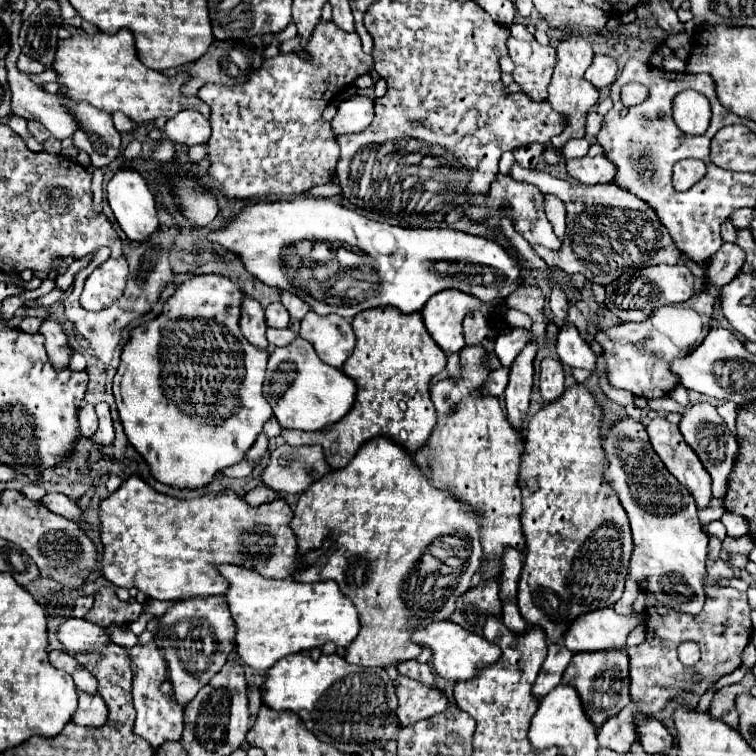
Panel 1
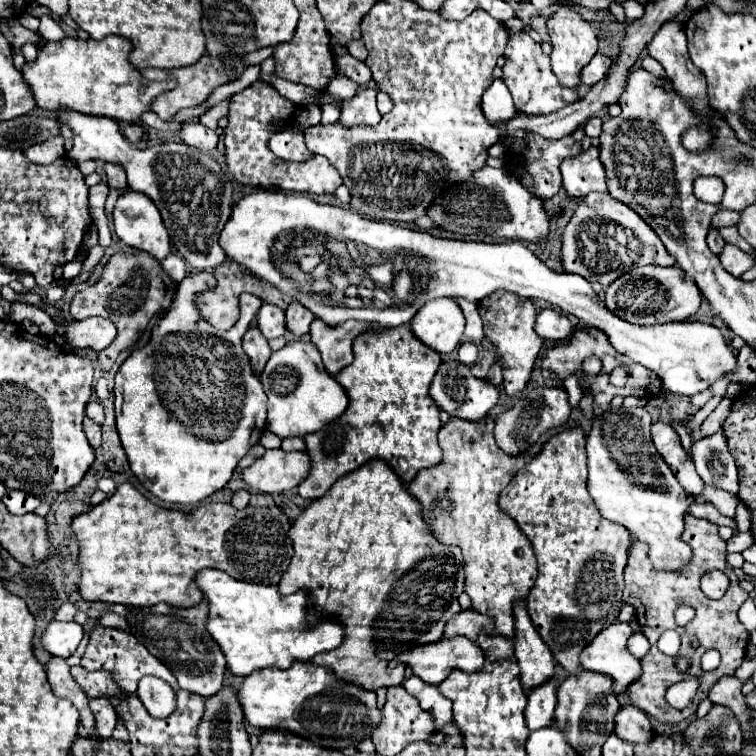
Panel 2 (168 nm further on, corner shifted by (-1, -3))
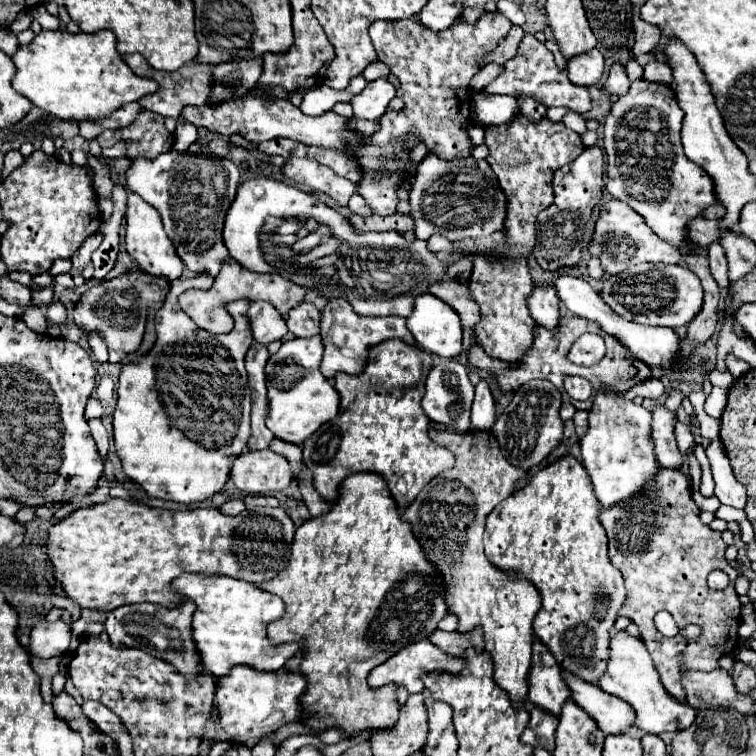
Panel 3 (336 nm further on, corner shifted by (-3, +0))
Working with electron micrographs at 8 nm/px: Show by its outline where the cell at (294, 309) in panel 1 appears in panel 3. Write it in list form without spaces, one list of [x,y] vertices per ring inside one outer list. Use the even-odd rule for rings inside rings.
[[[302,302],[288,312],[286,324],[296,338],[312,338],[320,334],[320,310],[310,302]]]

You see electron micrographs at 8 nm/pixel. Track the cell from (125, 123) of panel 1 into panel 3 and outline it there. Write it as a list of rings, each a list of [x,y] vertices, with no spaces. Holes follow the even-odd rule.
[[[142,110],[130,126],[122,130],[106,130],[96,140],[102,148],[110,148],[116,142],[124,140],[128,148],[126,156],[130,160],[154,160],[158,154],[168,152],[170,146],[174,146],[174,134],[166,130],[164,118],[148,110]]]

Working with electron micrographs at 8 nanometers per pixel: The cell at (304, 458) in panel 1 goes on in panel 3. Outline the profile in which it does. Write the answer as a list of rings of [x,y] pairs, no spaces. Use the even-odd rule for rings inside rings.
[[[244,450],[232,462],[230,478],[238,490],[262,496],[288,488],[292,470],[290,464],[272,450]]]

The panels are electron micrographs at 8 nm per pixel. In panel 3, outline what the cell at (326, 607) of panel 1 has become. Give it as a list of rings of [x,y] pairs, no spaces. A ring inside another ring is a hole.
[[[182,574],[172,582],[172,590],[196,604],[192,616],[192,638],[204,672],[216,678],[228,674],[228,670],[238,664],[246,664],[260,672],[278,672],[298,650],[298,644],[270,646],[266,626],[284,614],[284,604],[278,596],[266,594],[250,582],[236,578],[206,578],[204,574]]]

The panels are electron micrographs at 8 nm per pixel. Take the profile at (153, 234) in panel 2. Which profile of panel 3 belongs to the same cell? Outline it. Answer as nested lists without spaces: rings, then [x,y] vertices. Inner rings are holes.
[[[130,194],[128,196],[128,210],[126,210],[126,252],[138,262],[140,270],[150,274],[150,276],[160,276],[166,280],[176,280],[182,276],[182,260],[178,258],[174,244],[170,242],[170,238],[166,236],[164,228],[162,228],[162,220],[158,218],[158,212],[146,204],[142,198],[138,198],[138,194]]]

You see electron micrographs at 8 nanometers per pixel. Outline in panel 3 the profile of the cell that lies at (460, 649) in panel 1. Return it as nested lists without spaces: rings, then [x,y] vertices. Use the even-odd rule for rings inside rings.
[[[420,640],[414,642],[406,648],[402,648],[398,654],[394,654],[392,658],[388,658],[386,662],[382,662],[380,666],[376,666],[370,674],[368,674],[368,686],[372,690],[382,688],[386,684],[394,684],[394,686],[402,686],[406,688],[410,694],[422,692],[422,676],[426,672],[448,672],[448,674],[456,674],[464,668],[464,660],[462,658],[446,658],[446,654],[442,654],[442,650],[436,650],[436,646],[430,646],[428,640]]]

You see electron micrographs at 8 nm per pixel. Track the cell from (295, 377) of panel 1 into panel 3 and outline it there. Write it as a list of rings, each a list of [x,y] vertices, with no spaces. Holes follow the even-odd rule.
[[[314,336],[310,340],[288,340],[282,348],[268,358],[266,364],[266,386],[268,386],[268,430],[290,444],[302,444],[310,438],[324,422],[338,414],[340,396],[334,386],[322,376],[322,340]]]

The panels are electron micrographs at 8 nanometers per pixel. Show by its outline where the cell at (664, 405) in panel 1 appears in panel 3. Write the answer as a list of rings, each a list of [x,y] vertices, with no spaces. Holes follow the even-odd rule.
[[[716,368],[712,369],[709,373],[708,379],[712,386],[719,387],[729,386],[729,384],[731,386],[735,380],[727,368],[724,371],[719,371]]]

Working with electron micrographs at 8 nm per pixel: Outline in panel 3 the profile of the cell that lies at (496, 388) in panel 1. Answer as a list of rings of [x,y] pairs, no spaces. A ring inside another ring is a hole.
[[[444,360],[430,370],[426,378],[426,392],[424,392],[420,406],[432,422],[438,422],[444,426],[452,426],[454,422],[456,430],[468,430],[472,398],[474,398],[474,386],[468,380],[466,368],[458,360]]]

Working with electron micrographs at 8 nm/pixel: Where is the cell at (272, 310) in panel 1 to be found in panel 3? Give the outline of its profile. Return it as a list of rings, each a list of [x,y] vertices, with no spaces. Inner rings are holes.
[[[250,302],[248,320],[250,320],[252,336],[260,344],[282,340],[288,334],[284,318],[268,302]]]

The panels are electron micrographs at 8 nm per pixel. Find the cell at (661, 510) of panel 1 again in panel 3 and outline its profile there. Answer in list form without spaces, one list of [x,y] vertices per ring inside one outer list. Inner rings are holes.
[[[602,388],[594,396],[594,406],[588,416],[590,428],[582,438],[582,464],[592,480],[596,498],[600,504],[612,506],[614,502],[628,500],[630,496],[642,492],[648,482],[658,474],[658,464],[654,458],[650,442],[650,422],[652,414],[644,406],[636,406],[626,400],[622,392]]]

